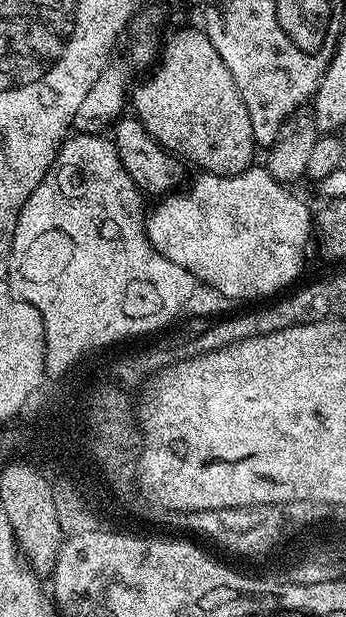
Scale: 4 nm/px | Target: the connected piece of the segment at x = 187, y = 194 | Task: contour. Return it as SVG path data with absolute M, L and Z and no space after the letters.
M252 166L248 170L244 170L243 172L241 172L240 174L236 174L235 176L211 176L209 174L202 174L199 175L199 177L199 180L192 181L190 185L188 185L189 183L187 183L185 187L183 187L181 190L175 190L161 197L161 199L159 199L157 203L155 203L158 205L156 205L155 208L151 210L151 212L149 209L149 211L145 213L144 219L146 221L146 237L148 237L148 239L150 240L150 245L153 246L153 248L155 248L155 250L158 251L159 254L164 258L168 258L172 262L176 262L176 266L184 266L184 270L188 270L189 272L191 272L191 274L194 275L195 281L202 283L203 280L204 283L211 284L211 286L214 287L220 295L227 296L227 298L230 300L258 300L261 298L261 296L270 296L266 298L274 298L277 297L279 294L285 293L287 289L290 288L288 287L289 284L292 283L293 280L301 274L302 267L304 267L306 264L306 247L308 247L309 244L311 247L312 244L312 208L310 212L309 206L306 205L304 201L297 200L297 198L294 197L292 193L290 193L291 189L287 187L287 185L282 184L276 178L272 178L272 174L267 168L265 168L265 166Z

